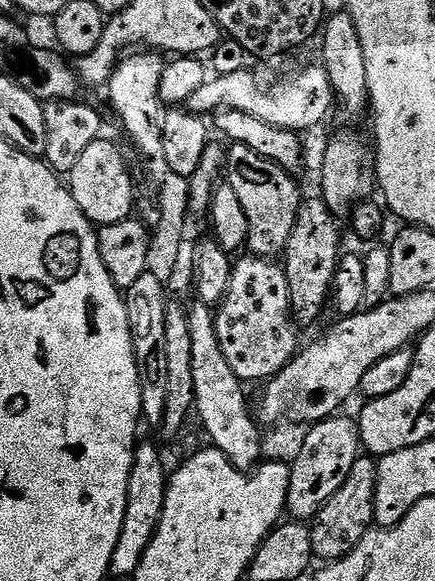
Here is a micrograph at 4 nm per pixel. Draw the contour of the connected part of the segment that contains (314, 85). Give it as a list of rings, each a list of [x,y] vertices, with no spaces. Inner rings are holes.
[[[321,65],[294,71],[270,84],[261,83],[252,71],[247,69],[207,78],[206,83],[200,85],[200,90],[188,97],[185,110],[203,117],[213,116],[220,111],[243,111],[252,117],[260,117],[260,121],[268,121],[268,125],[299,133],[307,133],[313,127],[320,126],[329,117],[330,110],[335,110],[334,90],[328,81],[328,73]]]

